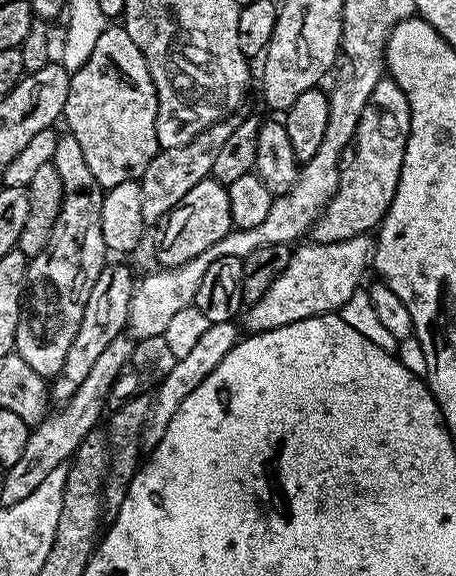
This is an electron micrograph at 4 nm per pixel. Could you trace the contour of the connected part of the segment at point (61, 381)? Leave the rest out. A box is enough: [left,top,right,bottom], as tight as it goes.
[52,262,136,402]

